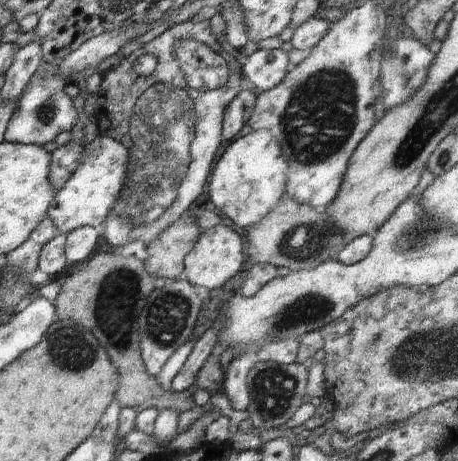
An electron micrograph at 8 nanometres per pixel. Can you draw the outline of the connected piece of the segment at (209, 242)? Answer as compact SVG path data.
M228 222L218 224L216 227L201 232L194 249L186 254L184 258L183 277L195 286L206 287L208 291L222 287L230 277L234 277L242 269L244 263L244 253L242 253L242 239L240 232Z

